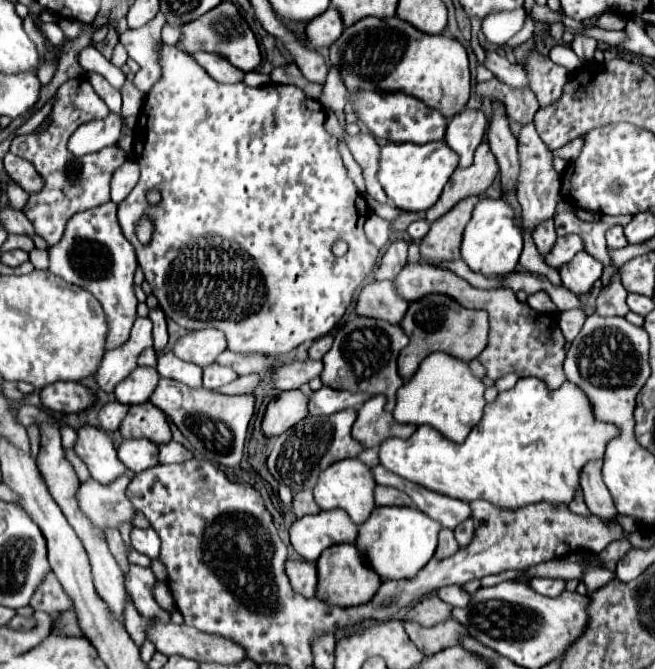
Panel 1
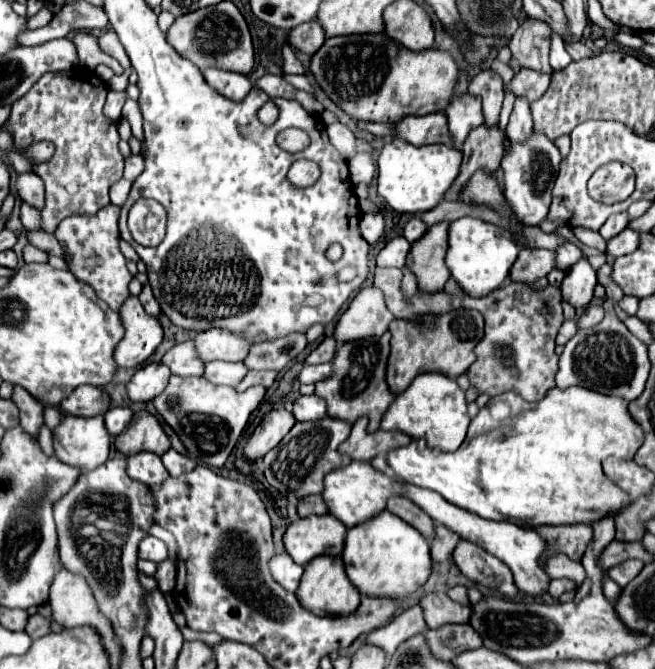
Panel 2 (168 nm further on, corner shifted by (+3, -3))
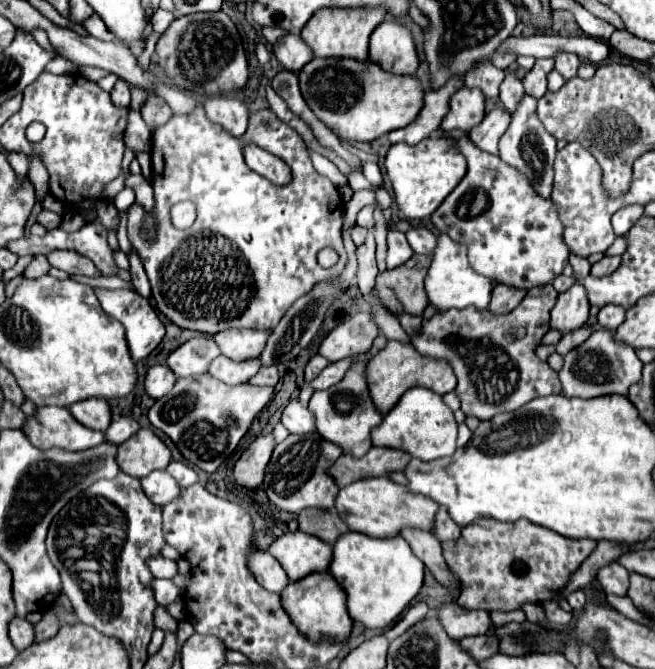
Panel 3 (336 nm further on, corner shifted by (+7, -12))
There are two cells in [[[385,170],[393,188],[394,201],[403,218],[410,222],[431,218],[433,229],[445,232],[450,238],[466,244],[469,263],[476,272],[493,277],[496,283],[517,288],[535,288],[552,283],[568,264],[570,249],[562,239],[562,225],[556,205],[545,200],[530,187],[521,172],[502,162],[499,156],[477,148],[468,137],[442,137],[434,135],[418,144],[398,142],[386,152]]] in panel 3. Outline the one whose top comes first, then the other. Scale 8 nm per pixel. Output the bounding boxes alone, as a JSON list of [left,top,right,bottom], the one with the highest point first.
[[384,135,468,223],[432,137,570,289]]

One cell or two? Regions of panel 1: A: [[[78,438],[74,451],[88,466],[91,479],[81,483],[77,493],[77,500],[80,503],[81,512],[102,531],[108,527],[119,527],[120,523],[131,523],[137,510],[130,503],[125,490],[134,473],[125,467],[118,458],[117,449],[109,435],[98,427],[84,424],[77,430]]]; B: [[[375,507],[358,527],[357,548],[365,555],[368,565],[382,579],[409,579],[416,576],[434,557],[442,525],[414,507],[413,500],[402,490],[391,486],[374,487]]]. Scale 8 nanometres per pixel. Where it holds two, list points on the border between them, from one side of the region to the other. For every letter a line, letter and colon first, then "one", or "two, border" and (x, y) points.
A: two, border (129, 478), (124, 474), (108, 483), (101, 483), (91, 479)
B: two, border (375, 507), (377, 505), (406, 505), (413, 507)

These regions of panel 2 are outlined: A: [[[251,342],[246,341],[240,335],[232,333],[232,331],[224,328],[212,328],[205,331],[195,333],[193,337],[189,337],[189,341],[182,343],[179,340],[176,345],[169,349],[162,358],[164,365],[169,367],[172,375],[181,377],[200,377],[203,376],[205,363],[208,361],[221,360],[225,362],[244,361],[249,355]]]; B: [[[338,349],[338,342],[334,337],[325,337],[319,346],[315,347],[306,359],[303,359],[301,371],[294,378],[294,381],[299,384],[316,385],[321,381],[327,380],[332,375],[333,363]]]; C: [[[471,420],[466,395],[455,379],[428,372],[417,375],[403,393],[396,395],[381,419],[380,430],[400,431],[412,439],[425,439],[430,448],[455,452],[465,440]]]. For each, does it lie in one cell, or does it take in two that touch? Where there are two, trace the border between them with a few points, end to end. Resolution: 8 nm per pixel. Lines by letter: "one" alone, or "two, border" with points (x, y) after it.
A: two, border (193, 337), (193, 346), (198, 357), (204, 363)
B: two, border (331, 362), (328, 361), (314, 365), (303, 364)
C: one

